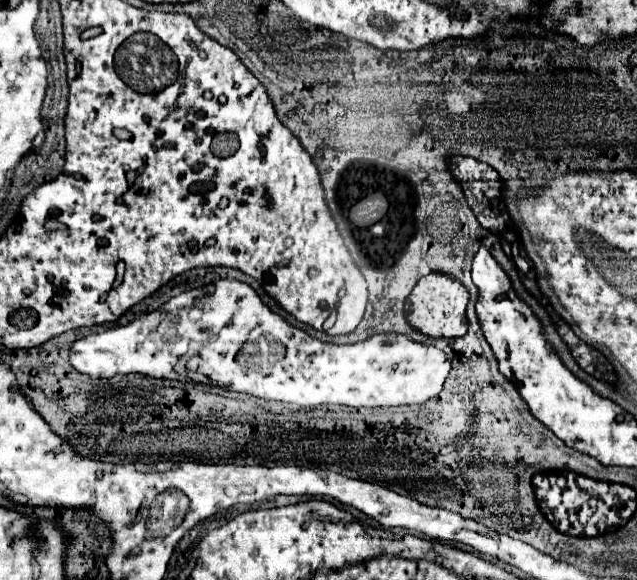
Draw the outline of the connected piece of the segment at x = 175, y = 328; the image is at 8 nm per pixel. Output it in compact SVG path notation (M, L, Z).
M217 279L211 285L183 291L177 297L171 297L157 311L145 313L125 327L77 339L71 345L69 361L75 371L95 379L141 373L147 377L199 383L193 375L201 375L217 387L267 401L283 401L299 407L347 405L355 409L421 405L441 391L451 371L451 361L443 351L409 341L407 337L397 337L395 343L387 343L385 335L375 335L355 345L323 343L305 331L291 327L283 317L261 303L255 289L235 279Z

